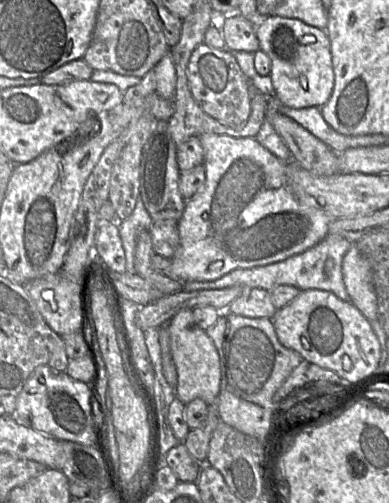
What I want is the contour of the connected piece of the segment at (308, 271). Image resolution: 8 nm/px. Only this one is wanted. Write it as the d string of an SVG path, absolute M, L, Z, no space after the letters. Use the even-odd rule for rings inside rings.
M327 235L326 238L312 248L292 255L284 260L252 268L238 268L212 281L185 281L182 287L184 291L224 289L232 286L262 288L271 291L279 285L291 285L297 287L300 291L308 289L329 291L342 301L350 302L350 297L343 281L342 262L352 244L352 242L349 242L340 235ZM328 259L334 262L333 269L330 273L325 272L325 263Z

